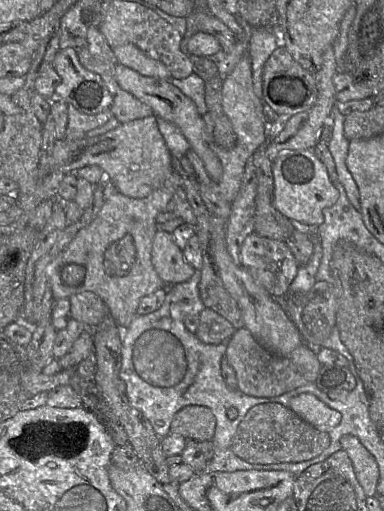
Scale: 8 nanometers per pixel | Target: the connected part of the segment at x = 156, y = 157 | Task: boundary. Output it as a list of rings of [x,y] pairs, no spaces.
[[[151,115],[133,120],[96,137],[56,140],[51,155],[44,152],[38,178],[50,172],[75,173],[89,165],[99,166],[117,192],[131,198],[144,198],[160,188],[172,174],[172,156],[159,132],[157,117]]]

